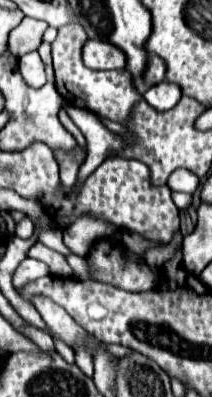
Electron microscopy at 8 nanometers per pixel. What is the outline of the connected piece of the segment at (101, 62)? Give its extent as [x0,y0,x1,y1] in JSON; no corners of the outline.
[81,40,127,70]

